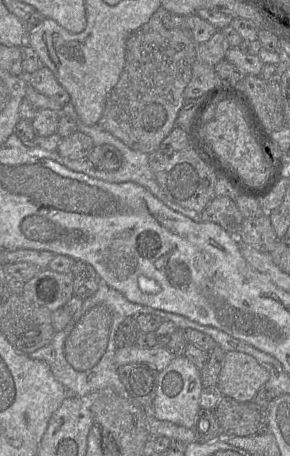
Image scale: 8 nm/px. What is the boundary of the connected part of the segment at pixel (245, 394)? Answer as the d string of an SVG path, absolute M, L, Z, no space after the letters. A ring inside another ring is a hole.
M226 352L217 387L224 397L240 403L252 402L269 379L269 372L251 355Z

